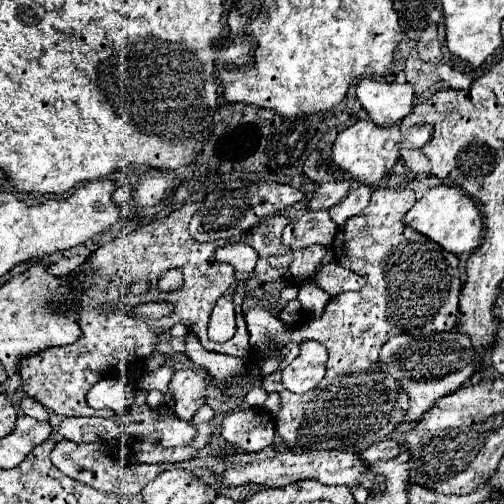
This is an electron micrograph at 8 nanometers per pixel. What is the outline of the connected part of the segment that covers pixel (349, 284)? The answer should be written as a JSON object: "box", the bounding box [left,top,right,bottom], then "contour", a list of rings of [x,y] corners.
{"box":[317,262,365,296],"contour":[[[331,262],[329,266],[321,268],[319,278],[317,278],[317,286],[323,288],[331,296],[337,296],[349,290],[359,290],[363,288],[363,284],[365,284],[365,276],[359,276],[357,272],[351,272],[339,266],[337,262]]]}

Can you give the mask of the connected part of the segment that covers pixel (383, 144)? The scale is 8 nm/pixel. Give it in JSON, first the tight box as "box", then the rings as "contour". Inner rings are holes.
{"box":[333,120,403,184],"contour":[[[357,120],[353,126],[339,132],[335,144],[333,144],[333,162],[349,172],[355,182],[359,184],[377,184],[399,160],[399,150],[403,148],[399,126],[393,128],[379,128],[371,120]]]}

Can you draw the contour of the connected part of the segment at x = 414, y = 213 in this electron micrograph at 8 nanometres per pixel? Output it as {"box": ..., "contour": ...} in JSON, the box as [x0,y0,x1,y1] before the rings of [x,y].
{"box":[405,186,483,254],"contour":[[[435,186],[425,192],[423,198],[415,202],[415,206],[405,214],[405,222],[427,236],[429,240],[441,244],[447,252],[453,254],[463,254],[463,252],[473,252],[479,248],[483,240],[483,214],[473,202],[471,196],[463,194],[459,188],[453,186]]]}

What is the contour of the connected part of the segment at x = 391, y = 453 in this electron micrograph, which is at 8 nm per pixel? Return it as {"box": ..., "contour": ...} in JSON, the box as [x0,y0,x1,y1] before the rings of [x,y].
{"box":[357,440,401,464],"contour":[[[381,440],[381,442],[371,444],[371,446],[365,448],[365,450],[359,450],[357,454],[363,456],[363,460],[367,460],[369,464],[373,464],[373,462],[377,462],[377,460],[391,460],[391,458],[395,458],[399,452],[401,452],[401,444],[399,444],[399,442],[395,442],[395,440]]]}

